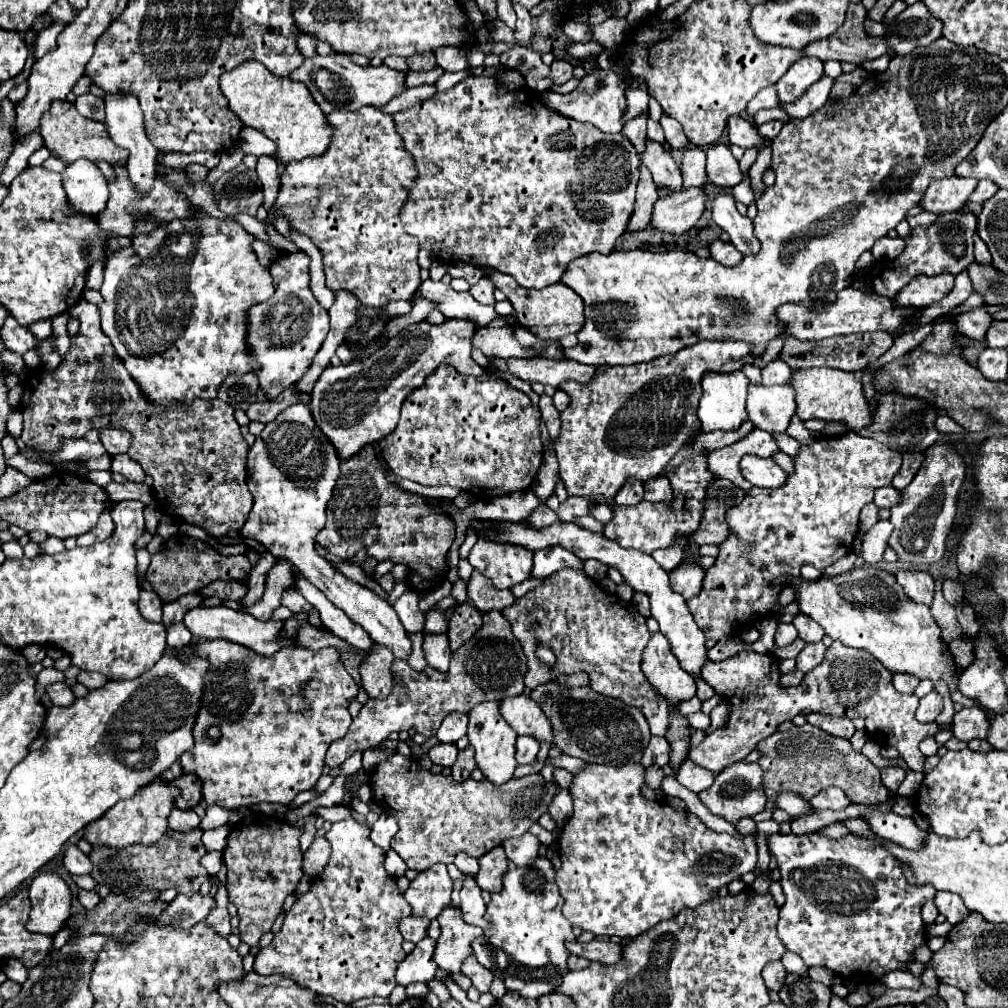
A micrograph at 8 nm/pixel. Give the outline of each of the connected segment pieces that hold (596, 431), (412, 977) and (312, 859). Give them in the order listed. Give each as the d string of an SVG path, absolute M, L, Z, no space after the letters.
M778 337L766 347L764 357L754 359L744 341L698 341L674 357L628 367L596 367L592 383L564 381L560 389L568 393L570 405L560 413L562 433L554 447L568 495L604 503L614 499L628 477L640 481L658 477L672 455L700 429L698 419L692 427L686 425L688 411L696 411L702 395L700 379L706 373L732 373L744 363L764 367L778 357L782 345Z
M422 939L416 943L414 951L406 955L406 959L396 969L396 983L410 985L410 983L428 983L436 973L436 963L432 961L432 951L436 947L434 939Z
M324 835L316 837L304 855L304 873L310 877L318 877L322 873L322 869L326 867L328 859L330 859L328 839Z

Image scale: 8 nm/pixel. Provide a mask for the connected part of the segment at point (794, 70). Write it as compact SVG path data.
M804 57L800 59L800 63L792 63L792 67L776 83L780 101L790 103L798 99L822 75L824 75L824 63L816 57Z

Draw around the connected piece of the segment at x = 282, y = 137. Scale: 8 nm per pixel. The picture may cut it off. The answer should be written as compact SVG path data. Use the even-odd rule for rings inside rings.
M248 61L234 71L224 73L220 77L220 89L228 97L228 107L240 117L244 125L258 129L276 143L276 161L282 165L324 155L328 149L332 141L332 125L304 83L292 81L288 77L276 77L262 63Z

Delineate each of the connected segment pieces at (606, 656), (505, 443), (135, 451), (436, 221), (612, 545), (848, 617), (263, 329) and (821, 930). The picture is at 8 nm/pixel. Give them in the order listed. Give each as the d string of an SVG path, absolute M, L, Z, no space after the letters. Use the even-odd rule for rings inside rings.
M562 569L550 575L542 587L506 607L504 615L512 623L514 635L528 657L528 673L524 677L528 689L536 689L538 685L552 681L556 675L586 671L590 675L590 687L596 693L638 707L648 719L652 735L666 735L668 705L664 703L664 697L650 687L640 669L642 651L650 639L650 631L646 629L646 619L636 611L636 607L626 607L618 595L600 591L584 571ZM538 641L554 649L554 669L548 669L548 665L536 659L534 651Z
M440 365L420 391L412 391L400 411L396 431L382 439L382 453L388 467L410 481L420 485L452 485L462 491L486 497L500 497L514 491L528 489L536 471L542 465L542 437L540 437L540 409L532 405L530 397L508 381L496 375L468 377L460 375L454 367Z
M82 297L80 303L72 307L70 315L80 319L80 331L76 337L72 337L72 347L62 357L56 371L44 375L36 385L36 391L24 393L20 403L24 429L20 439L36 449L56 451L60 447L60 439L82 437L88 429L126 429L132 435L128 455L140 463L146 475L152 475L154 495L162 513L202 527L214 541L218 537L226 537L230 531L240 531L252 509L252 495L246 487L248 443L244 441L234 419L234 409L220 399L194 399L190 405L174 403L172 407L152 407L152 403L140 395L140 387L136 387L124 363L120 363L110 339L104 335L104 331L100 331L98 307Z
M468 77L454 87L450 87L444 93L436 93L432 99L418 103L416 107L410 107L408 111L400 111L394 115L396 131L404 139L404 147L414 155L416 167L418 167L418 179L412 185L412 193L402 207L402 223L404 229L410 235L416 235L422 249L428 249L438 261L444 263L470 263L470 265L490 265L496 271L502 271L506 275L512 275L522 287L542 289L546 285L552 285L562 279L564 271L568 271L568 263L572 259L590 255L590 253L612 253L616 239L626 231L626 223L634 211L634 193L638 185L638 173L640 173L640 159L636 147L628 141L626 135L604 135L598 127L592 127L592 123L580 123L576 119L564 119L564 115L556 115L550 107L544 107L544 101L534 89L520 87L516 91L508 91L500 85L496 85L496 77Z
M486 523L486 525L478 525L478 533L486 531L486 529L488 531L496 529L498 533L492 533L490 537L494 541L500 541L500 543L514 543L514 545L528 547L532 551L538 551L538 549L544 549L544 547L550 547L550 545L562 545L568 551L572 551L574 555L578 555L580 559L598 559L602 563L610 565L610 567L616 567L624 575L624 579L632 585L634 591L642 591L650 597L652 617L660 623L660 633L670 641L670 649L672 649L674 657L678 659L680 667L686 673L690 673L692 677L700 677L700 671L702 671L704 663L708 661L706 637L696 627L696 621L692 619L692 613L688 611L684 597L670 589L668 573L650 555L640 553L636 549L624 549L616 541L610 541L600 533L580 529L576 523L554 523L554 525L550 525L546 529L540 529L540 531L536 531L536 529L532 529L524 523L500 523L500 525Z
M860 567L818 581L788 577L788 583L798 585L796 601L800 611L812 617L834 641L868 651L892 673L910 673L920 681L932 681L934 689L938 683L946 683L950 693L958 691L962 667L954 663L950 647L942 639L942 629L930 615L930 607L912 603L892 573L878 567Z
M282 251L270 265L274 279L274 295L264 303L256 303L246 311L248 321L248 355L260 367L254 371L260 387L274 399L286 387L296 383L312 365L316 351L328 335L328 313L318 305L310 291L310 257L304 251Z
M774 833L768 839L768 847L770 847L770 853L776 855L778 869L782 873L780 883L782 883L782 889L784 889L784 895L786 895L786 903L782 905L782 911L780 911L778 937L786 945L788 951L800 955L808 967L826 967L826 969L838 973L840 977L844 977L846 981L854 981L854 983L878 981L884 975L888 975L890 971L910 971L910 963L916 961L914 959L914 951L918 947L926 945L926 941L928 941L928 937L926 937L926 925L924 925L924 921L920 917L920 909L922 909L922 905L928 899L932 899L936 895L934 887L928 887L928 885L910 885L904 879L904 875L902 875L900 863L890 853L886 853L876 843L870 843L870 841L854 837L854 835L846 835L846 837L840 837L840 839L826 839L826 837L818 837L816 833L810 833L810 835L792 835L792 833L780 835L780 833Z

